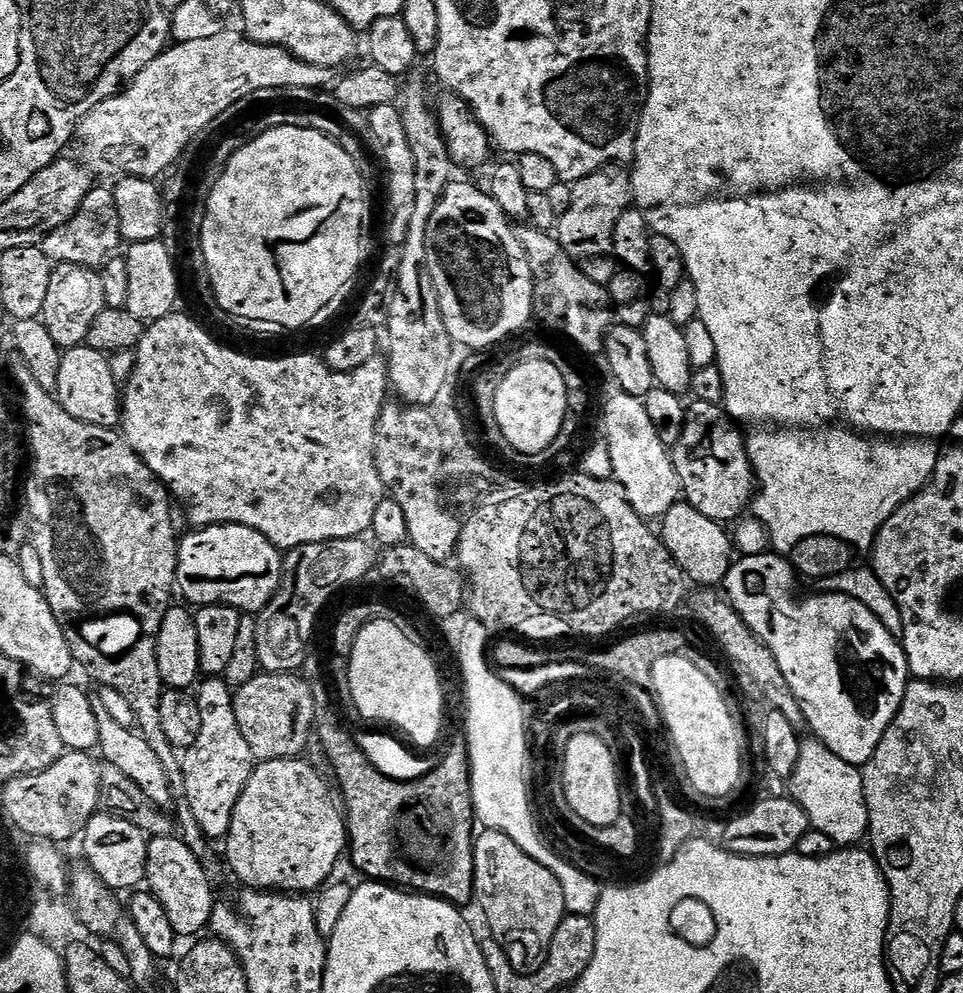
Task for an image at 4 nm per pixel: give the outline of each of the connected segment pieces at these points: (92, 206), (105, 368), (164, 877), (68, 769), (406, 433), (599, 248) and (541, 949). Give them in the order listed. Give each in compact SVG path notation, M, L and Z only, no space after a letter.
M93 187L91 192L86 194L82 206L58 230L54 230L42 242L46 258L50 258L53 265L73 264L83 268L103 268L105 262L111 256L121 251L122 237L120 235L120 223L118 222L118 206L114 202L114 191L111 187Z
M87 346L67 349L62 355L58 386L54 395L66 410L66 414L70 414L70 418L78 418L78 422L111 429L121 423L122 388L114 382L108 356L103 352Z
M179 835L154 836L148 841L148 875L147 887L162 902L166 914L170 918L170 926L174 926L177 937L192 936L196 938L200 932L212 923L214 886L207 881L206 872L194 858L193 851L186 846Z
M67 751L46 771L7 781L3 785L4 808L13 822L11 825L34 840L66 844L75 835L77 837L102 802L100 792L104 776L94 759L91 753Z
M389 402L384 405L376 427L376 469L384 483L385 493L396 500L398 506L402 506L402 514L406 517L408 543L422 550L422 554L434 558L434 562L439 564L448 564L455 557L462 527L461 517L447 512L443 502L440 501L444 457L442 433L438 430L431 407L409 406L403 402Z
M609 166L600 168L594 174L572 184L574 199L570 210L558 218L555 237L560 241L562 250L576 263L576 268L595 284L608 285L618 270L614 254L614 226L618 218L633 207L632 174L627 167Z
M484 830L475 837L474 866L474 896L478 904L480 900L491 939L499 942L516 972L523 976L534 974L546 962L554 930L566 915L558 878L502 832Z

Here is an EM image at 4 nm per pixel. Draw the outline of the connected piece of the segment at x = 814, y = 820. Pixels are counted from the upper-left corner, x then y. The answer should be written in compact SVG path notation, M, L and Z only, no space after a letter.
M815 738L800 741L798 766L787 777L787 795L804 810L811 827L826 834L837 847L859 845L867 835L869 811L866 809L864 773L850 762L842 762L832 751Z

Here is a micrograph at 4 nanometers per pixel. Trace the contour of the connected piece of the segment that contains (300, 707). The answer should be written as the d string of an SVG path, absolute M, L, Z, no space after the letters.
M264 672L255 676L246 686L235 689L232 697L234 714L238 714L238 727L246 737L246 743L256 755L257 761L290 760L301 755L300 752L308 744L308 739L313 739L314 725L316 723L316 707L314 694L310 690L308 681L300 674L286 672Z

